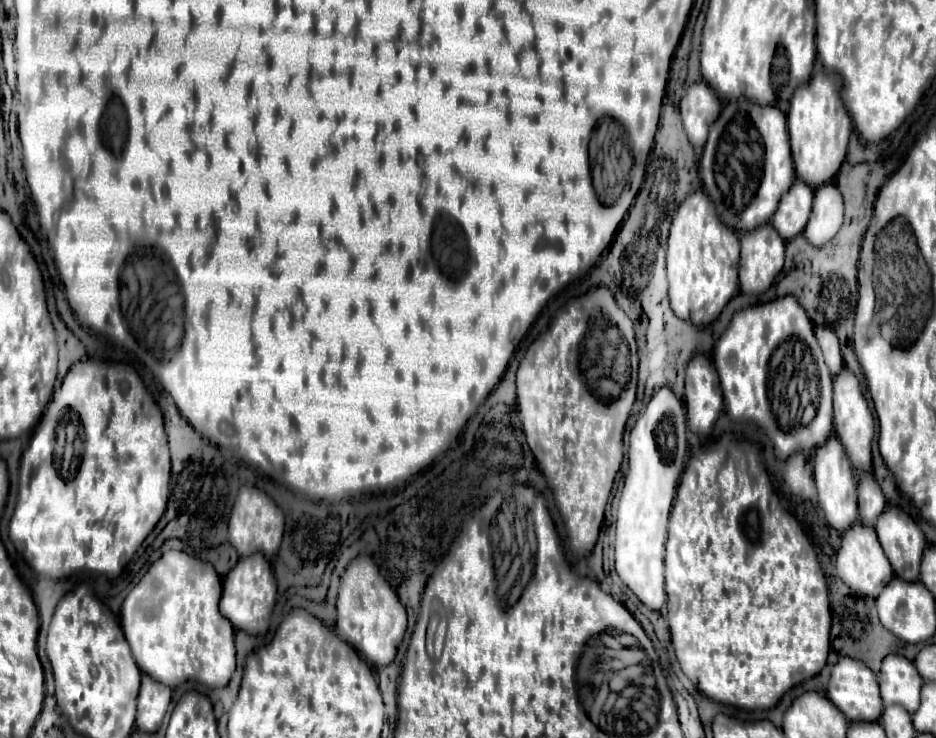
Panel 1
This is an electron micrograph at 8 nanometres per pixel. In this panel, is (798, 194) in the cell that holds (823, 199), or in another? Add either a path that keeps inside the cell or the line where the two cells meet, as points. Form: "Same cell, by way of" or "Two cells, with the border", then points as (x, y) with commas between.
Two cells, with the border (803, 234), (804, 230), (806, 229), (806, 224), (808, 224), (808, 220), (810, 219), (810, 214), (813, 208), (815, 189)

